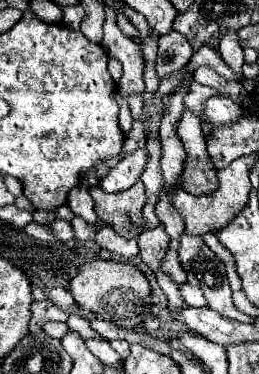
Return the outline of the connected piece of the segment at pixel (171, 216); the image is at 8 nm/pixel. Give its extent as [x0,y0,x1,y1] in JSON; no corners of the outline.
[155,190,185,240]

